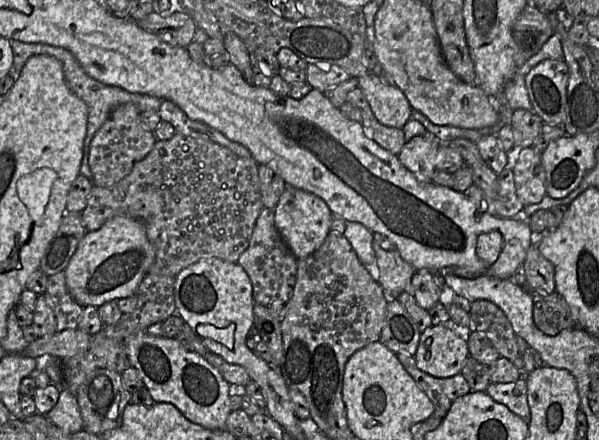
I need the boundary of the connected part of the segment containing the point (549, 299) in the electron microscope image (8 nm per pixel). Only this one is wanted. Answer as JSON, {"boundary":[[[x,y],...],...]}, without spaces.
{"boundary":[[[520,286],[527,290],[533,299],[533,321],[542,332],[549,336],[555,336],[564,329],[580,328],[578,325],[578,310],[571,309],[561,295],[556,292],[551,294],[540,293],[538,290],[529,289],[527,286]]]}

